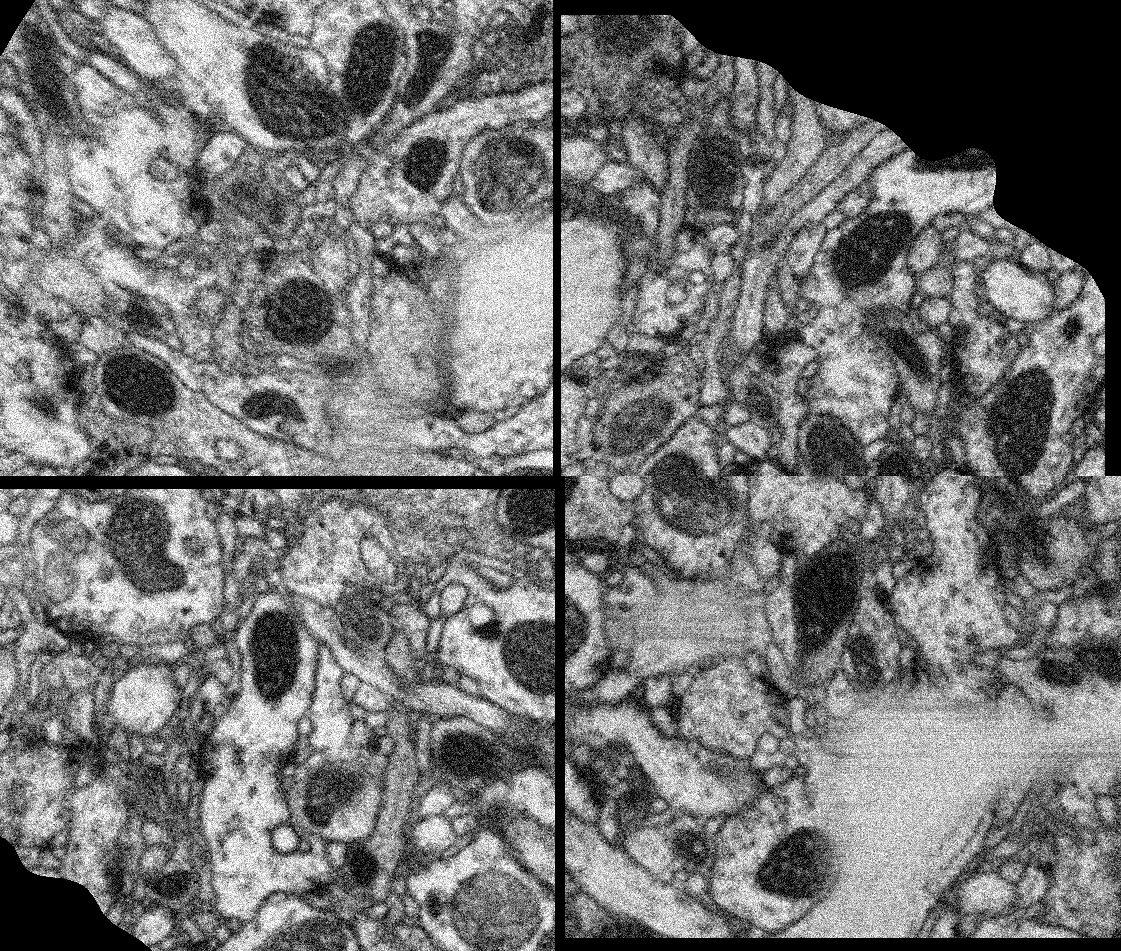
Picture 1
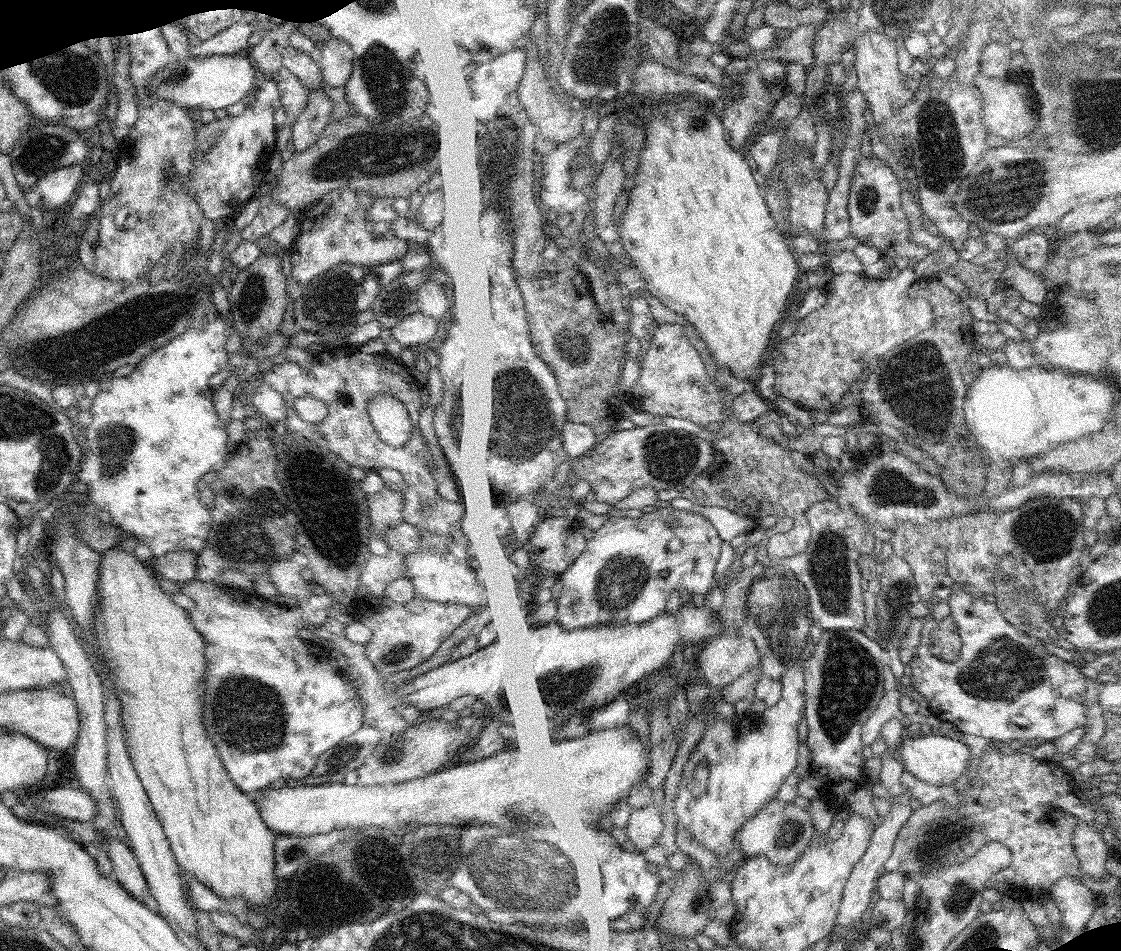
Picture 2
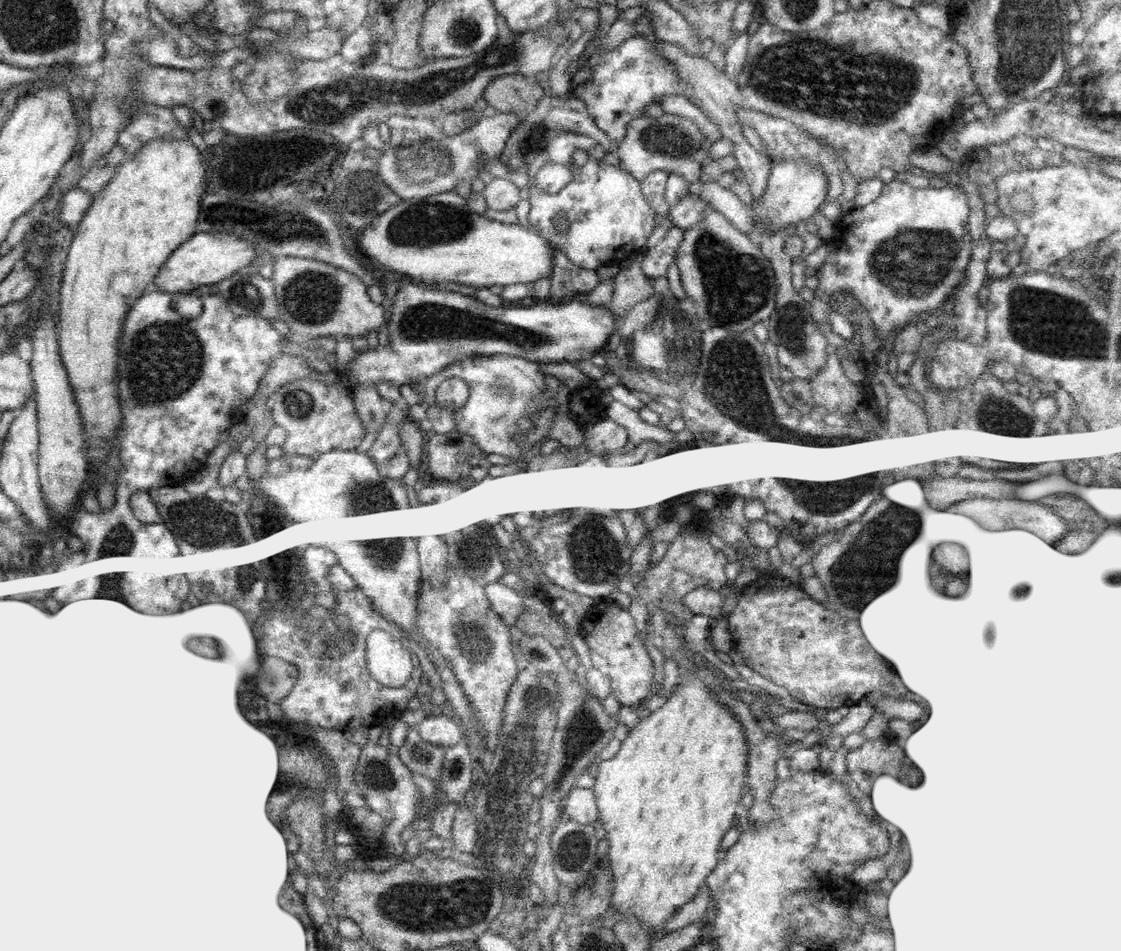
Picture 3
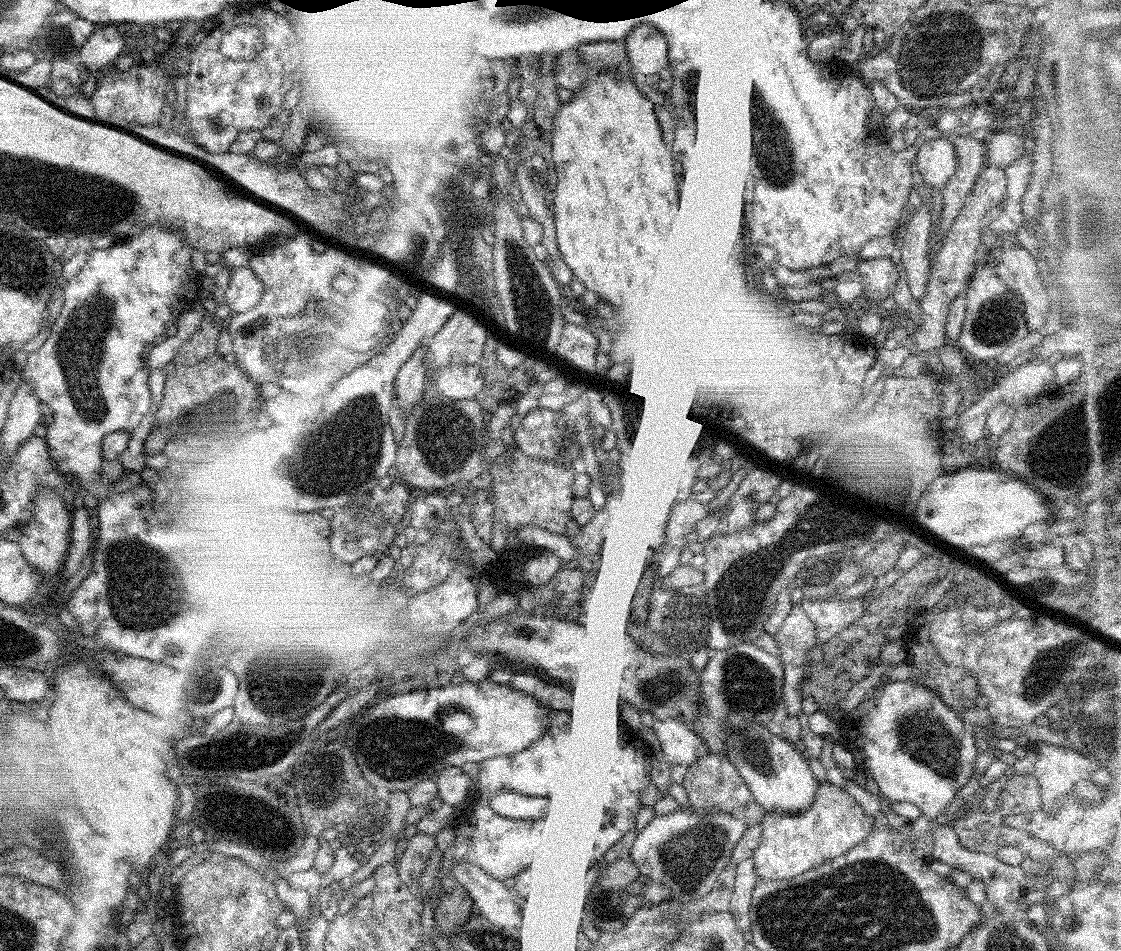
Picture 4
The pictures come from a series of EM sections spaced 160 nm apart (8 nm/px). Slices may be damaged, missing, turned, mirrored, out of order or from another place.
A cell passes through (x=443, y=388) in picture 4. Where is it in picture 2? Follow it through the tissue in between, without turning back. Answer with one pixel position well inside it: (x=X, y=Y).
(x=579, y=439)

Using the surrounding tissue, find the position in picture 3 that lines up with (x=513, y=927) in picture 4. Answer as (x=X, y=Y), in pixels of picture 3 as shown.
(x=563, y=52)

